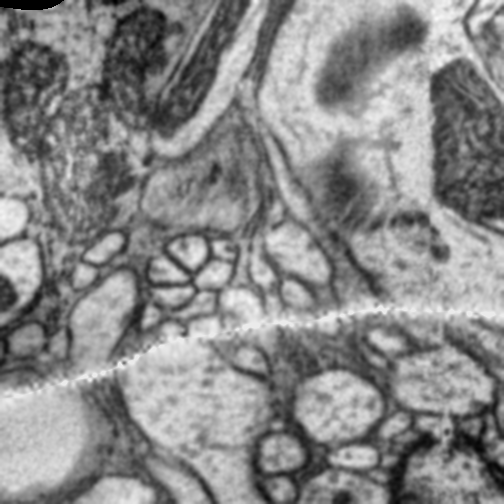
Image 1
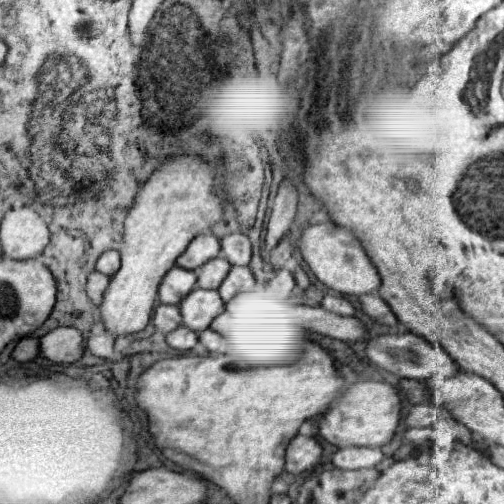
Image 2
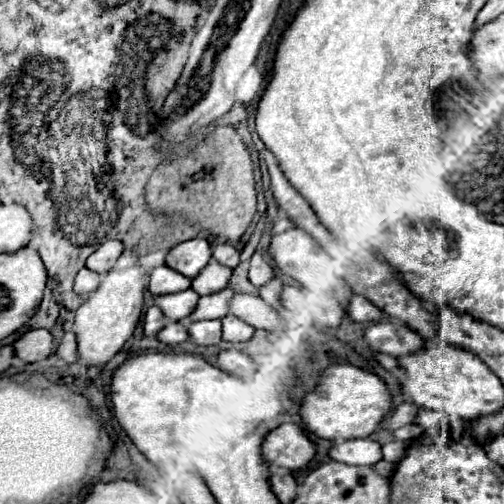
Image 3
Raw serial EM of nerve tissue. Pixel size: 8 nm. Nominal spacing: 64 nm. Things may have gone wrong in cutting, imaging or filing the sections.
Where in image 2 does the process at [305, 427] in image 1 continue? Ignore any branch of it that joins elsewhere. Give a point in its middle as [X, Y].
[367, 415]

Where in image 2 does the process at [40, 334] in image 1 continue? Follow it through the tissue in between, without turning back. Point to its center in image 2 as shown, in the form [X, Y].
[66, 345]

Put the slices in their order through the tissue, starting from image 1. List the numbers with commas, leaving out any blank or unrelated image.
1, 3, 2

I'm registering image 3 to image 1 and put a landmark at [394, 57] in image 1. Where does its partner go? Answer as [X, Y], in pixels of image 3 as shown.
[394, 62]

